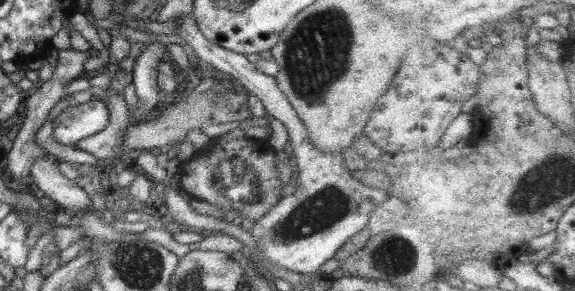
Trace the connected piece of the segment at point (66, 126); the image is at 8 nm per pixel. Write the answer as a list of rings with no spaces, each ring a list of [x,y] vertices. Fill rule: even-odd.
[[[93,97],[85,103],[67,106],[52,121],[51,139],[59,145],[74,146],[77,141],[101,131],[108,122],[105,100]]]

